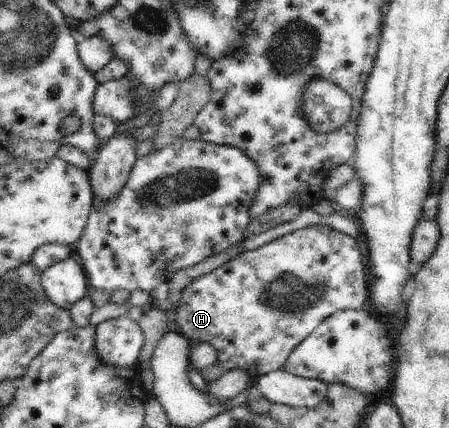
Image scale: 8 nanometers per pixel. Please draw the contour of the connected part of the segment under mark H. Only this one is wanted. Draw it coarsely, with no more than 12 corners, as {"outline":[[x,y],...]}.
{"outline":[[327,225],[185,286],[175,320],[251,380],[367,307],[365,247]]}

